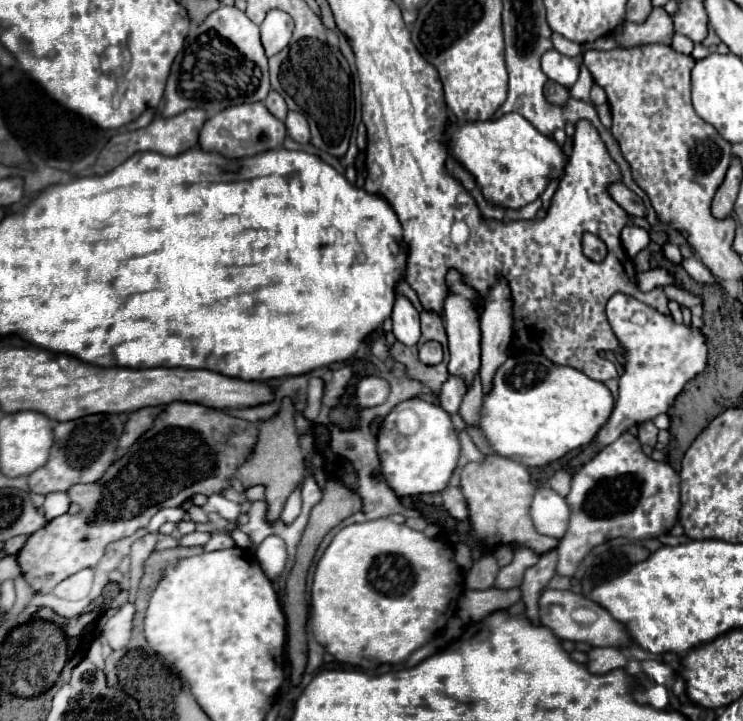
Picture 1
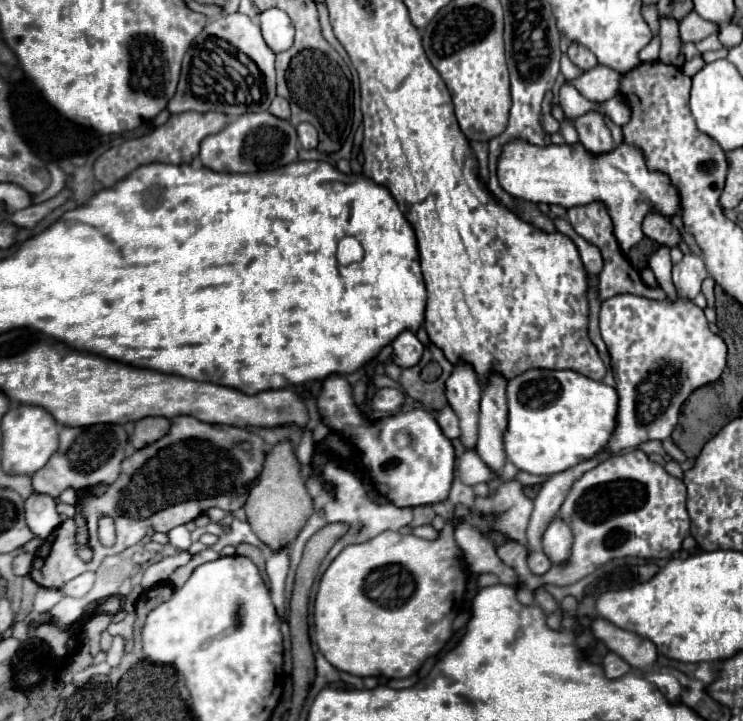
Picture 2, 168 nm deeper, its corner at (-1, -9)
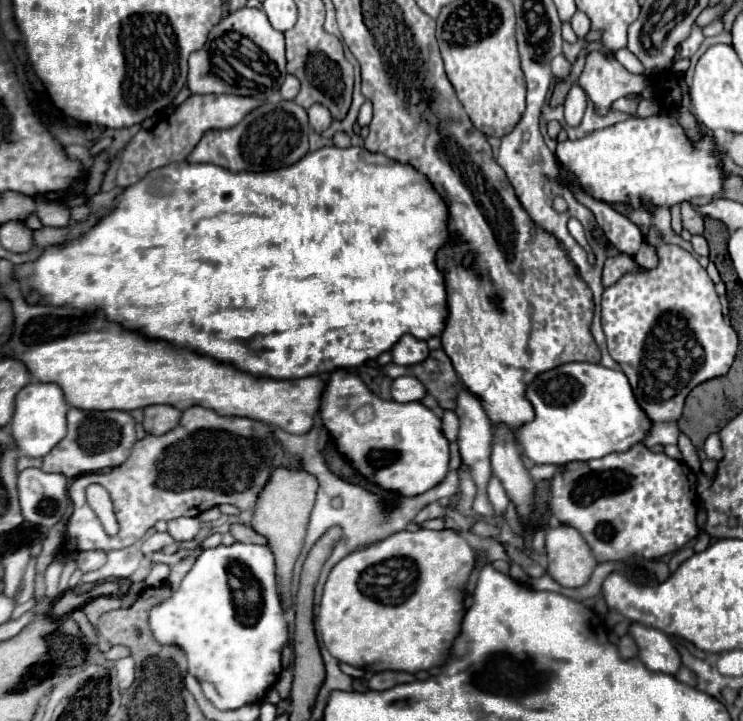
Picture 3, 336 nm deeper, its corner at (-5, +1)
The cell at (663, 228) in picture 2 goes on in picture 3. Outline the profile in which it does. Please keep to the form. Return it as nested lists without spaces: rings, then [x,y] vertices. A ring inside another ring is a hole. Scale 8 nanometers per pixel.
[[[684,204],[684,214],[682,214],[682,226],[690,230],[692,234],[702,234],[704,230],[704,220],[694,212],[690,204]]]

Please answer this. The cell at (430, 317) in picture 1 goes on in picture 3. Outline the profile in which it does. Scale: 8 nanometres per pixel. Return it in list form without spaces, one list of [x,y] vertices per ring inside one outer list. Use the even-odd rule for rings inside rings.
[[[442,348],[432,350],[428,358],[420,364],[412,366],[414,376],[424,384],[426,392],[432,394],[442,408],[456,408],[456,394],[460,386],[460,378],[454,372],[454,366]]]

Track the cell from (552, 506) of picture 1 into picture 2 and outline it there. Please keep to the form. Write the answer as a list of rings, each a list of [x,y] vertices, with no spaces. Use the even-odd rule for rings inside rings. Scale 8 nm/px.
[[[554,518],[542,538],[544,554],[552,564],[566,564],[572,550],[572,530],[560,518]]]

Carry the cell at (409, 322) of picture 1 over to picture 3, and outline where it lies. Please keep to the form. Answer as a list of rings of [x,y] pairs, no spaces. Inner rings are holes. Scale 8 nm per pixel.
[[[404,334],[396,346],[392,348],[392,356],[394,356],[394,362],[400,364],[400,366],[412,366],[412,364],[418,364],[422,362],[426,356],[428,356],[428,346],[424,340],[418,340],[414,338],[412,334]]]

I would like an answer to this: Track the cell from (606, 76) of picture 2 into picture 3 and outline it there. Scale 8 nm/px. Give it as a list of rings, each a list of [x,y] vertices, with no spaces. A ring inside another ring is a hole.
[[[556,56],[552,60],[552,74],[554,74],[556,84],[560,84],[562,80],[566,80],[570,76],[570,72],[572,72],[572,64],[564,56]]]

